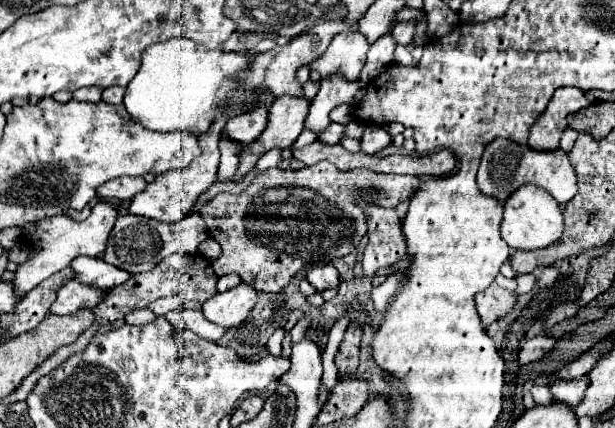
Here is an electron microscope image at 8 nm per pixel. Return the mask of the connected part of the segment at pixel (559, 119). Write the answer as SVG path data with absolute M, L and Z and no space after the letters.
M561 87L555 91L545 113L531 127L529 147L535 151L553 151L559 147L561 135L567 129L567 115L589 107L591 101L575 87Z

